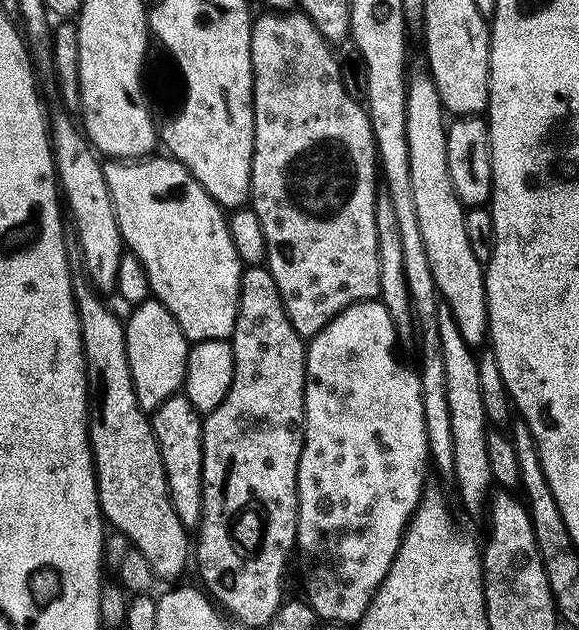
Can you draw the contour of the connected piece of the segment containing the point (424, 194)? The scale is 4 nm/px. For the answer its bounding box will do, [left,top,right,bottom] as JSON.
[406,73,488,347]

